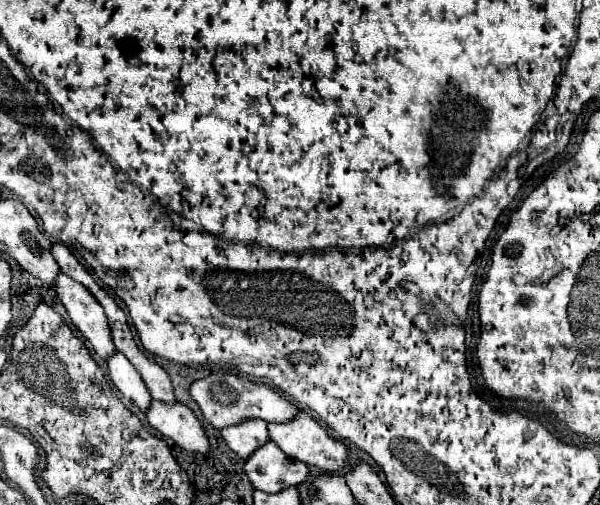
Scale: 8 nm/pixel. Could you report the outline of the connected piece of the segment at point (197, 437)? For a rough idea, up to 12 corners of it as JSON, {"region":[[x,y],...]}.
{"region":[[152,399],[146,419],[192,453],[210,451],[200,421],[186,405]]}

